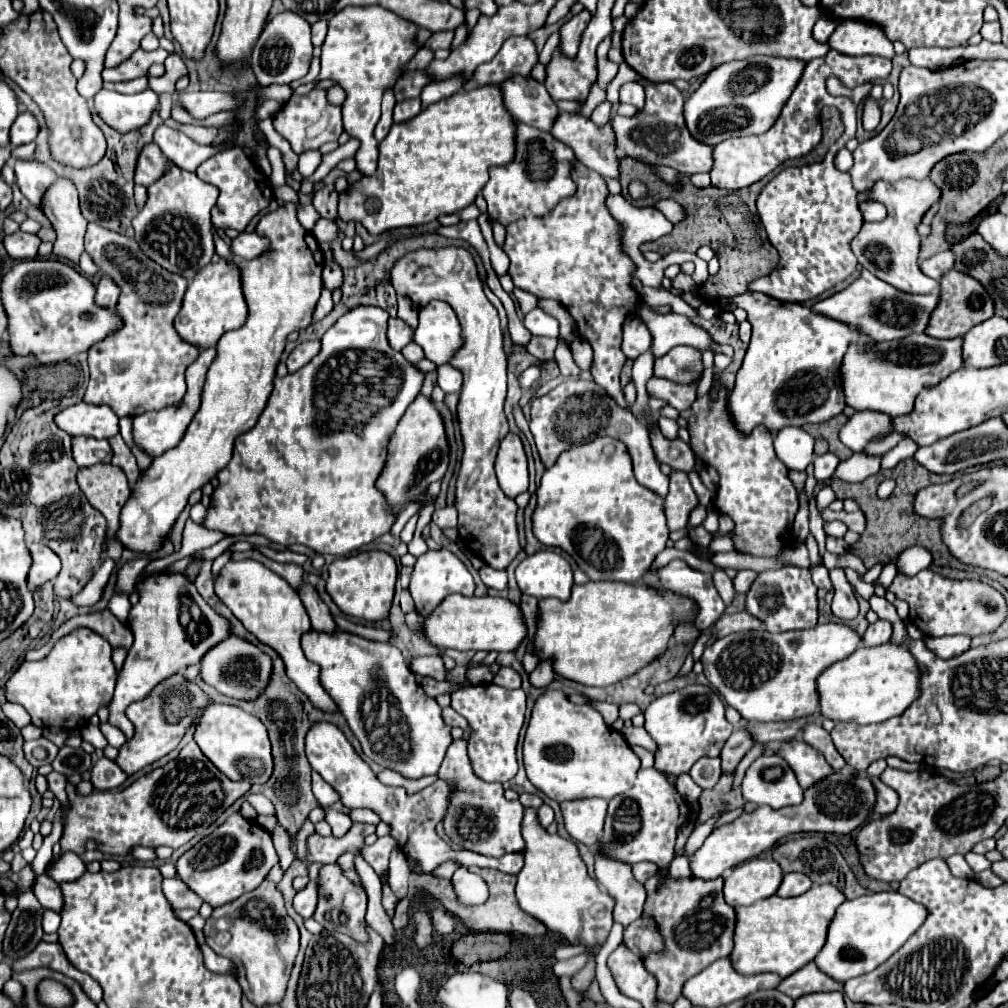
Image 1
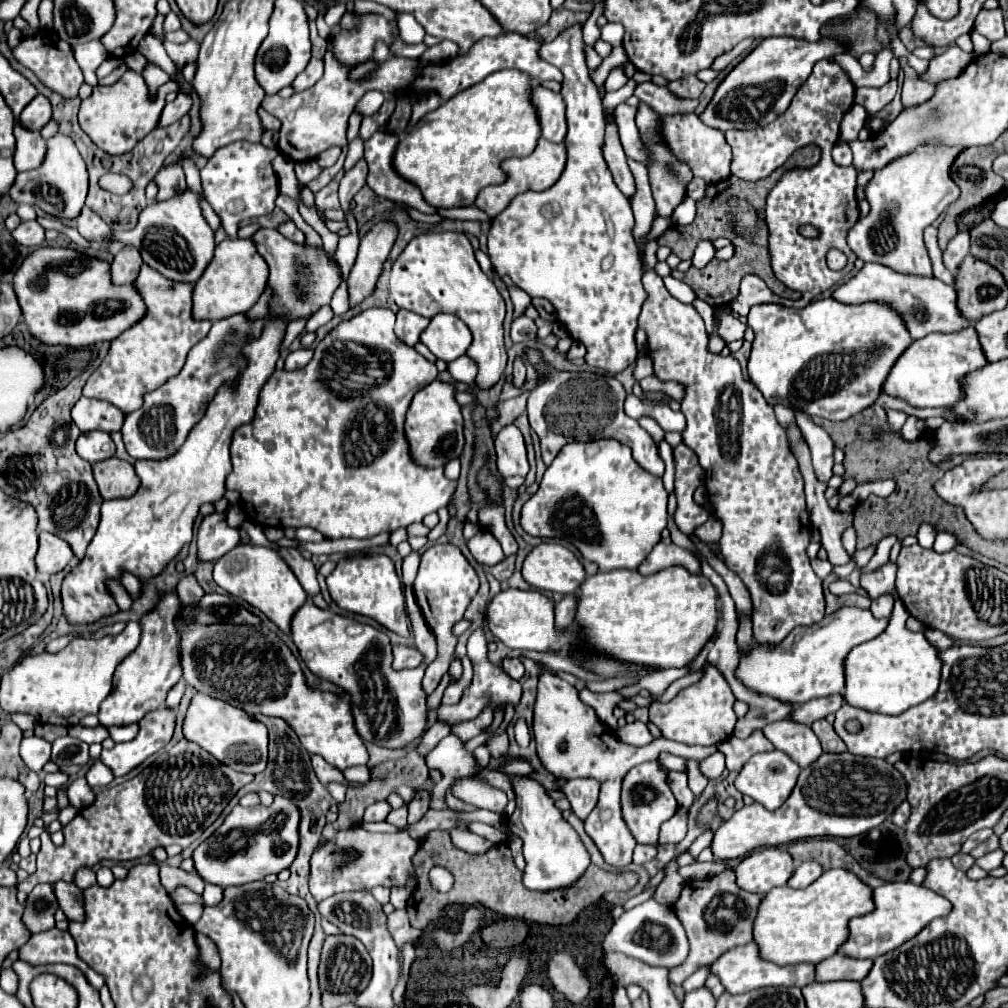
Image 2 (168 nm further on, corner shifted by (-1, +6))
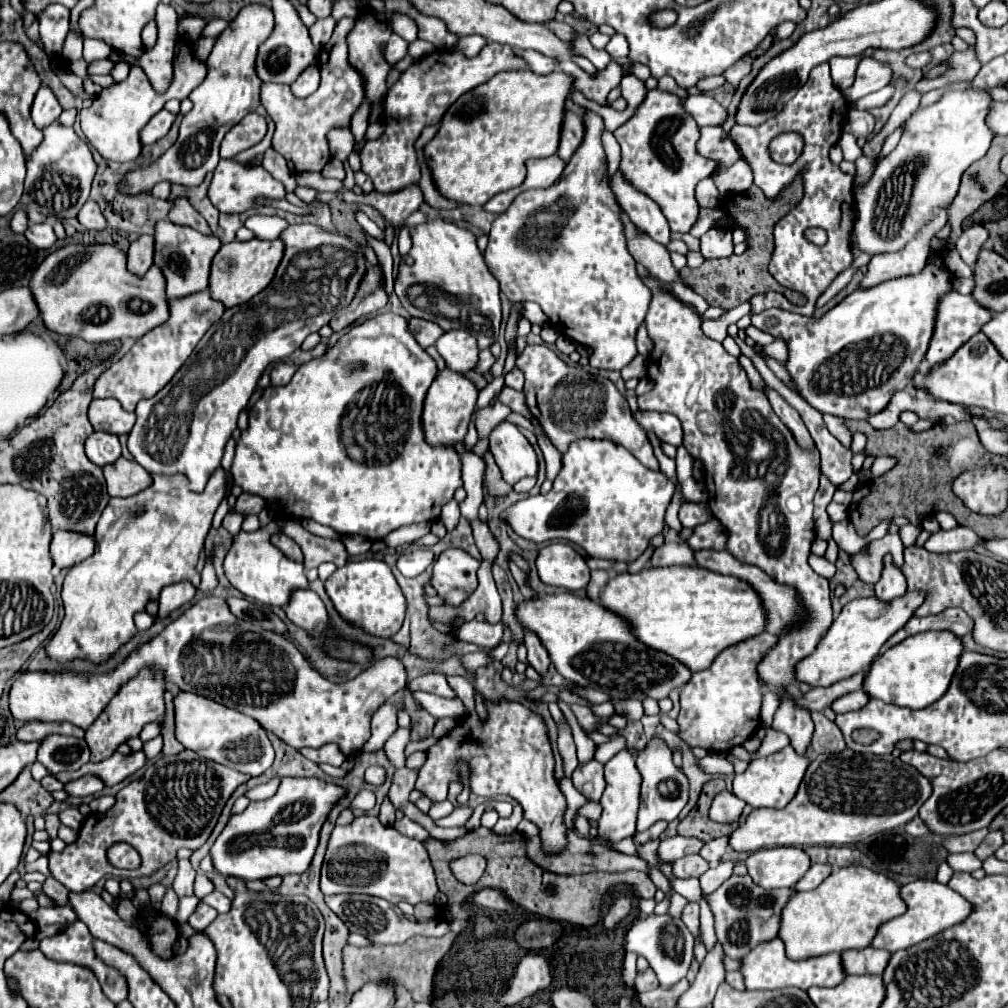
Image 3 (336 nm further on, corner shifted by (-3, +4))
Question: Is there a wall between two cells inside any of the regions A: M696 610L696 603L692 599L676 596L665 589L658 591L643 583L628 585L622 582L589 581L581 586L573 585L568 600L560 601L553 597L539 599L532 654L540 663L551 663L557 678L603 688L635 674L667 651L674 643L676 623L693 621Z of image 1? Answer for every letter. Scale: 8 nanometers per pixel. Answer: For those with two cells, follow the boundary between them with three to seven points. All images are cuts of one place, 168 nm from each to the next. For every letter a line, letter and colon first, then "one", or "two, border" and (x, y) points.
A: one

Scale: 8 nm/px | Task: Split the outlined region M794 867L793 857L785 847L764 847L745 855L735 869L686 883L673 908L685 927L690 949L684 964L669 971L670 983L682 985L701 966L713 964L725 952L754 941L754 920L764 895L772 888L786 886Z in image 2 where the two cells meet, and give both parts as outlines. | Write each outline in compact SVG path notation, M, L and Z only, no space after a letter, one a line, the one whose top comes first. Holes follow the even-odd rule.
M764 847L745 855L734 871L738 888L765 895L772 888L786 886L794 867L785 847Z
M734 869L724 870L705 880L686 883L673 908L678 921L685 927L690 949L684 964L669 971L670 983L682 985L701 966L713 964L725 952L754 941L754 920L763 898L764 895L738 888Z

